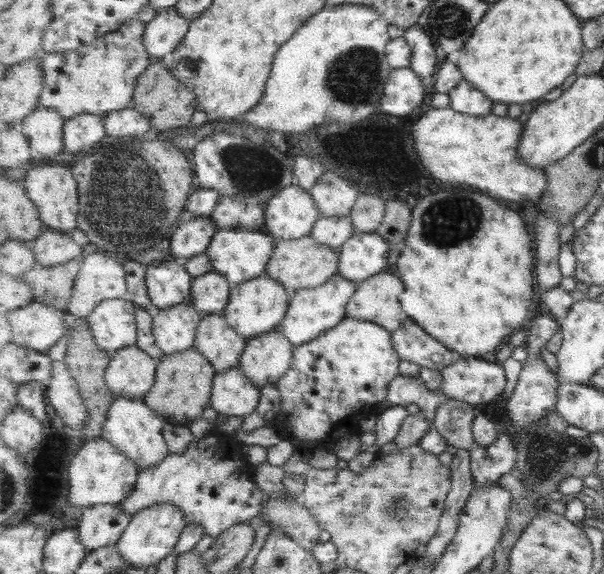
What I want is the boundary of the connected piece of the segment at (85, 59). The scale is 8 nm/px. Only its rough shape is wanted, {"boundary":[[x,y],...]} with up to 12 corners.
{"boundary":[[133,20],[46,52],[40,107],[105,118],[133,107],[154,61]]}

